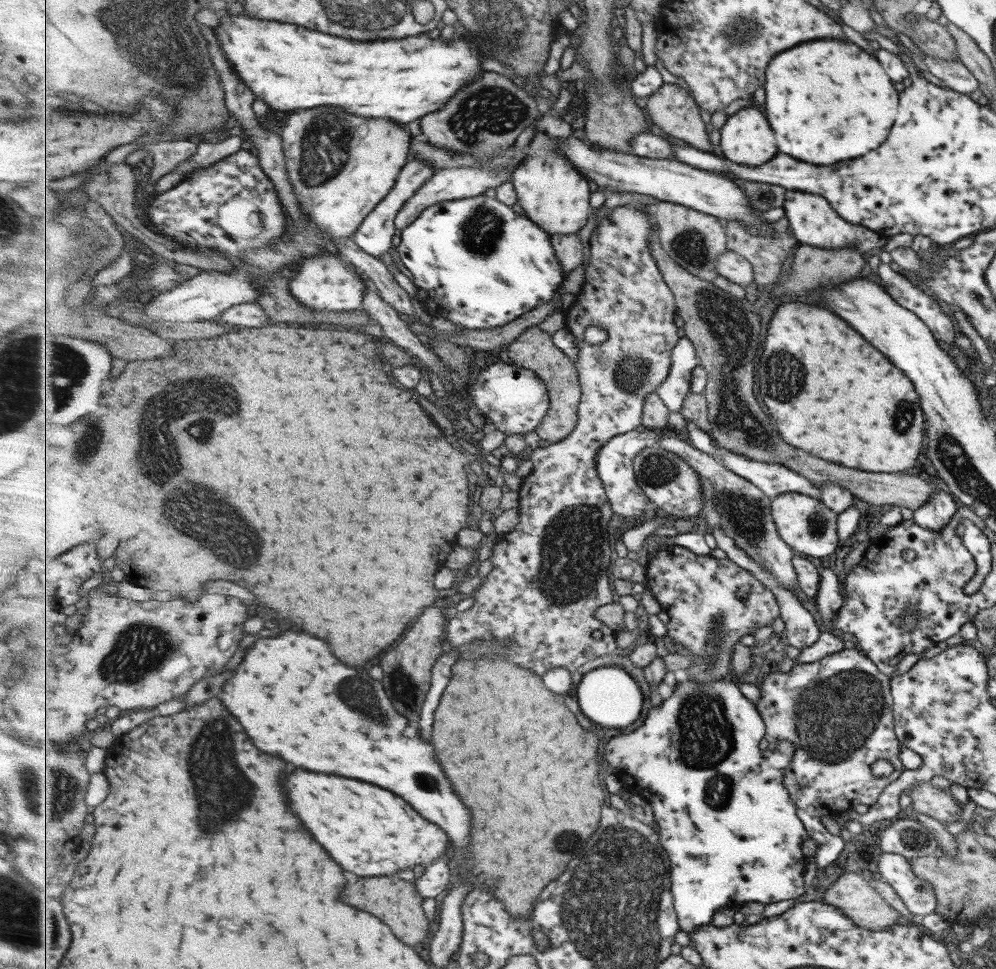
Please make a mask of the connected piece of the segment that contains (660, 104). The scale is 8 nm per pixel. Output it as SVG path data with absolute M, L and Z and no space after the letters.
M665 84L654 96L648 99L646 110L658 129L664 130L666 133L680 138L680 140L684 140L688 145L703 151L712 150L714 152L716 146L712 144L712 138L710 138L708 128L706 128L706 120L702 118L698 105L697 99L692 92L690 93L676 84Z

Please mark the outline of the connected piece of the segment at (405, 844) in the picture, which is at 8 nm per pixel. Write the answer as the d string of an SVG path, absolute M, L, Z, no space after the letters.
M298 768L286 776L284 788L290 808L302 818L312 836L346 870L360 876L394 874L416 864L429 867L448 852L450 838L438 824L422 818L406 798L378 784Z

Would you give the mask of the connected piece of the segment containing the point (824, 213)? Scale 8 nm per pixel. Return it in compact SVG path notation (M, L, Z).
M789 191L787 198L784 207L786 216L791 220L792 230L804 245L826 248L826 250L856 248L858 252L867 255L879 251L885 245L887 238L860 224L852 224L850 221L844 220L823 196L801 191Z

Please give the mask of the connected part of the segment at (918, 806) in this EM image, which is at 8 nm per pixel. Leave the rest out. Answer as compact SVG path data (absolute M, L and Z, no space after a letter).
M914 783L909 796L912 798L911 810L922 813L943 824L962 820L962 807L946 790L934 787L928 783Z

